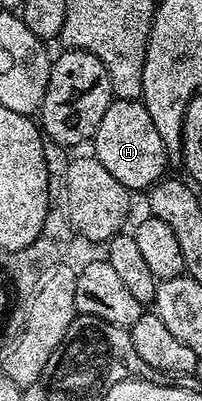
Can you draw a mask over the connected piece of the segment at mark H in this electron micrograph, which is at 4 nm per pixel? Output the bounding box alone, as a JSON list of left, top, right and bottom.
[90,99,170,191]

